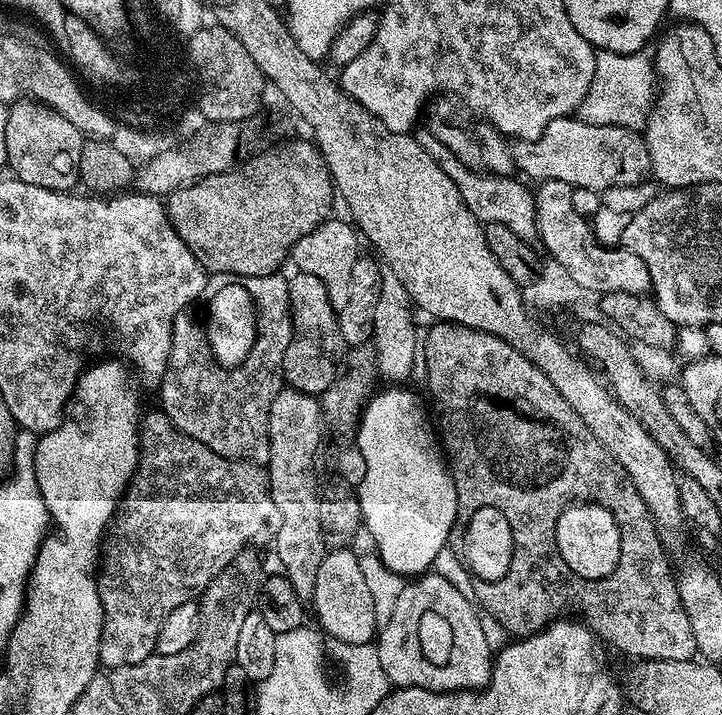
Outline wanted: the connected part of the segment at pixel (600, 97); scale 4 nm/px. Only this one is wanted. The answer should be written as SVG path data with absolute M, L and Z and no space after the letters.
M597 51L594 78L578 109L579 119L594 126L622 126L640 132L648 124L648 115L658 95L658 77L654 60L647 51L619 56Z

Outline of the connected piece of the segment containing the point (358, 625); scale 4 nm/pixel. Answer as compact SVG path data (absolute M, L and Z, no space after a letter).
M351 547L333 548L325 551L322 566L318 566L318 579L314 582L314 594L310 604L311 607L316 607L316 616L320 619L321 624L319 627L329 637L332 635L336 642L340 644L370 644L378 636L378 625L374 618L374 601L370 598L370 590L366 587L366 578L362 575L360 556L352 551Z

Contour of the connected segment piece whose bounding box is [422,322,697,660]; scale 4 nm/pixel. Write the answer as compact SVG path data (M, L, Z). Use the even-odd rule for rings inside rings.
M436 322L431 326L433 328L429 330L428 337L425 335L422 340L422 364L424 360L425 366L428 367L428 392L432 395L432 404L436 407L437 418L440 419L438 432L442 437L442 448L446 453L447 463L450 465L452 481L456 484L458 510L456 511L456 521L452 527L452 532L448 536L451 551L454 550L460 553L465 551L471 516L476 510L482 510L483 507L494 507L500 510L506 516L506 522L510 524L510 530L513 531L514 550L513 557L510 558L508 573L497 580L477 578L472 580L473 593L471 592L471 595L474 597L475 603L482 609L483 615L485 617L493 616L506 631L513 632L511 634L513 637L523 638L542 631L545 626L551 624L561 614L567 613L564 612L567 608L573 608L574 611L581 612L581 614L576 614L582 617L583 623L587 624L605 645L620 644L621 650L626 655L632 656L631 658L636 660L693 659L697 655L694 630L690 630L690 618L686 618L686 610L682 610L682 598L678 594L676 578L672 575L672 565L669 564L668 556L664 553L664 547L650 518L650 510L646 510L646 502L642 502L642 494L638 494L638 490L634 486L634 482L630 482L626 470L622 470L622 466L618 466L618 462L602 447L598 442L598 438L594 438L594 434L590 434L586 422L582 422L582 418L578 418L578 414L574 414L570 402L566 402L566 398L562 398L562 394L558 394L558 390L554 390L554 382L550 382L550 378L546 378L546 374L542 374L542 370L538 370L538 366L534 366L534 362L530 362L521 352L514 350L514 346L502 342L502 338L498 338L494 334L475 332L473 328L464 328L461 324ZM579 501L592 501L605 507L614 516L614 520L618 524L618 530L621 532L621 554L619 555L617 568L602 580L587 580L579 577L573 570L570 570L570 567L563 561L556 549L555 528L561 509L567 508L570 502Z

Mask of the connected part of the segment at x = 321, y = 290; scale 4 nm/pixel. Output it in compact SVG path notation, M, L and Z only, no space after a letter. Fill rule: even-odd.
M300 272L297 275L297 280L294 279L289 283L288 286L288 302L292 310L292 341L290 346L286 346L286 354L284 355L284 379L286 381L287 387L296 388L300 392L308 392L312 396L319 397L321 392L324 392L332 385L336 380L336 374L340 371L342 367L342 361L346 355L346 345L342 334L340 333L340 321L338 319L337 309L333 308L330 298L326 294L326 286L322 286L322 282L318 278L314 278L314 274L306 274L305 272Z

